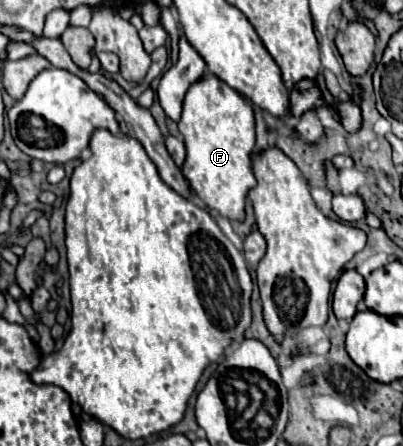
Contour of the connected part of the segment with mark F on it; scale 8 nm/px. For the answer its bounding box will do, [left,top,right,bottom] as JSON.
[178,75,256,221]

